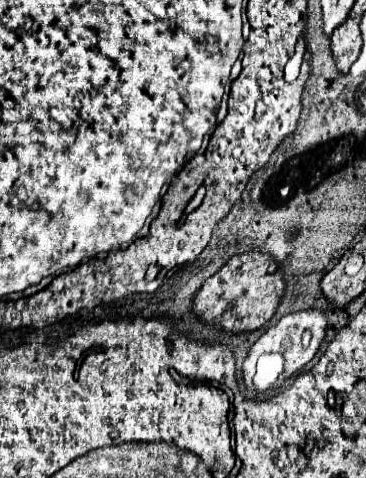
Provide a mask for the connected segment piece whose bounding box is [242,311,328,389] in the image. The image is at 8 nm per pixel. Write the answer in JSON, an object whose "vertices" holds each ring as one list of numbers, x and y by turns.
{"vertices":[[296,311,296,313,288,313,284,315,274,327,270,327,248,351,248,357,242,363,242,379,246,389,252,389,252,377,256,371,256,361,260,355,264,353,280,353,284,357,284,371,278,379,278,385,282,385,292,373,296,373,300,367,304,367,318,351,322,339,324,339,324,331,326,331,326,319,320,311]]}

